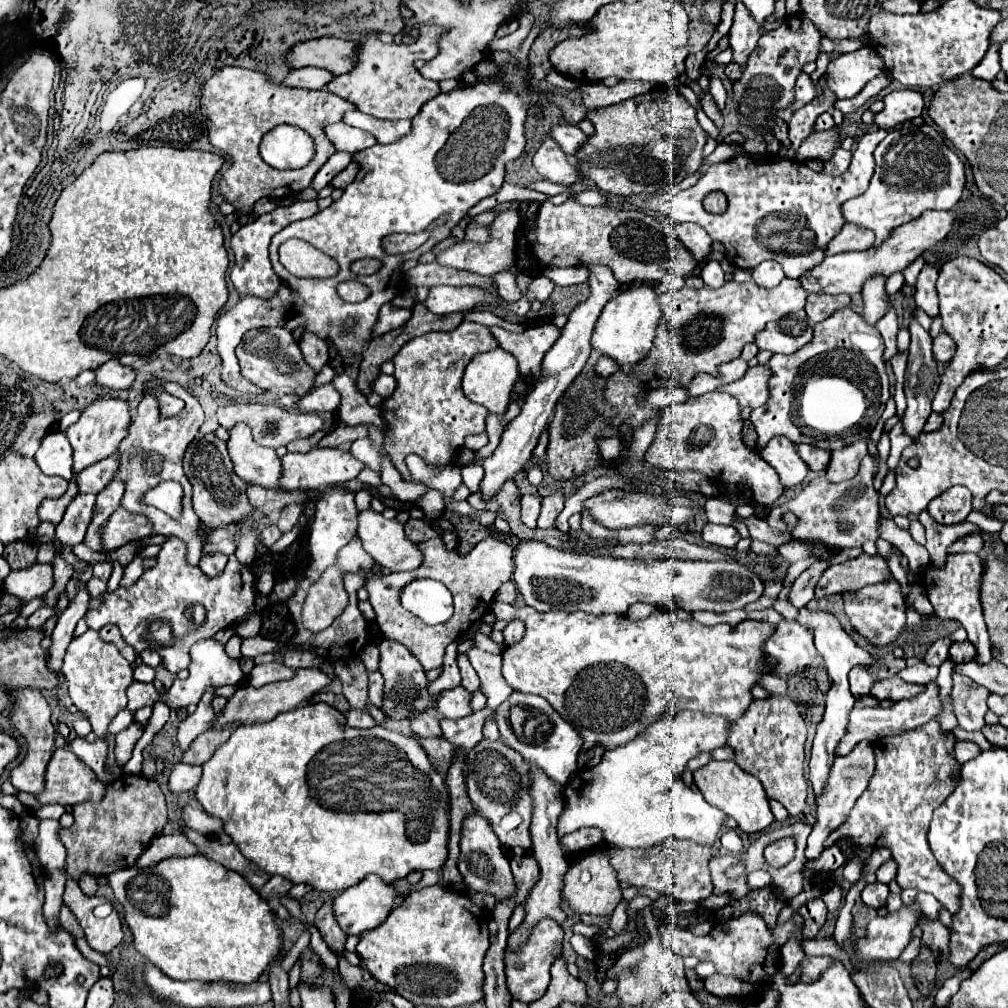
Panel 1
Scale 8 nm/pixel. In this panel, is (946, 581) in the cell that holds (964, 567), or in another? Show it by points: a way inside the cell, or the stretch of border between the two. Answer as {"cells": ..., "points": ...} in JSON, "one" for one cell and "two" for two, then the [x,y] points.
{"cells":"one","points":[[957,575],[947,581]]}

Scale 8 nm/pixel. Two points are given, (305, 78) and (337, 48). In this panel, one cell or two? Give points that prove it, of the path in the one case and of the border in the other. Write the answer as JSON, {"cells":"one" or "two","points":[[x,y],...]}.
{"cells":"two","points":[[291,70],[301,69],[302,67],[310,66],[325,69],[326,71],[331,71],[335,76]]}

